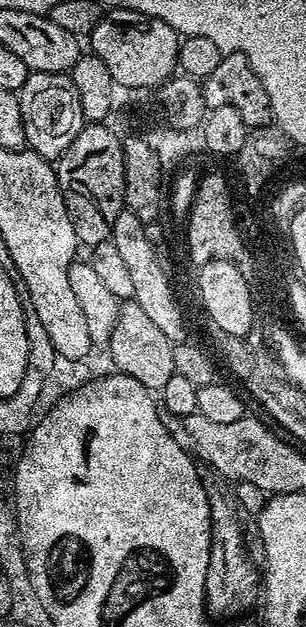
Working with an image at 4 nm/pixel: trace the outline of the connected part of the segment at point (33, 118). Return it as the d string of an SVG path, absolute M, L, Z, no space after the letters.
M33 70L29 73L26 84L19 90L18 97L24 121L24 140L27 149L33 150L38 156L49 160L60 158L62 152L66 152L66 148L70 148L74 136L78 136L78 132L86 124L82 104L78 100L78 88L74 88L71 77L67 73L55 74L54 72Z

